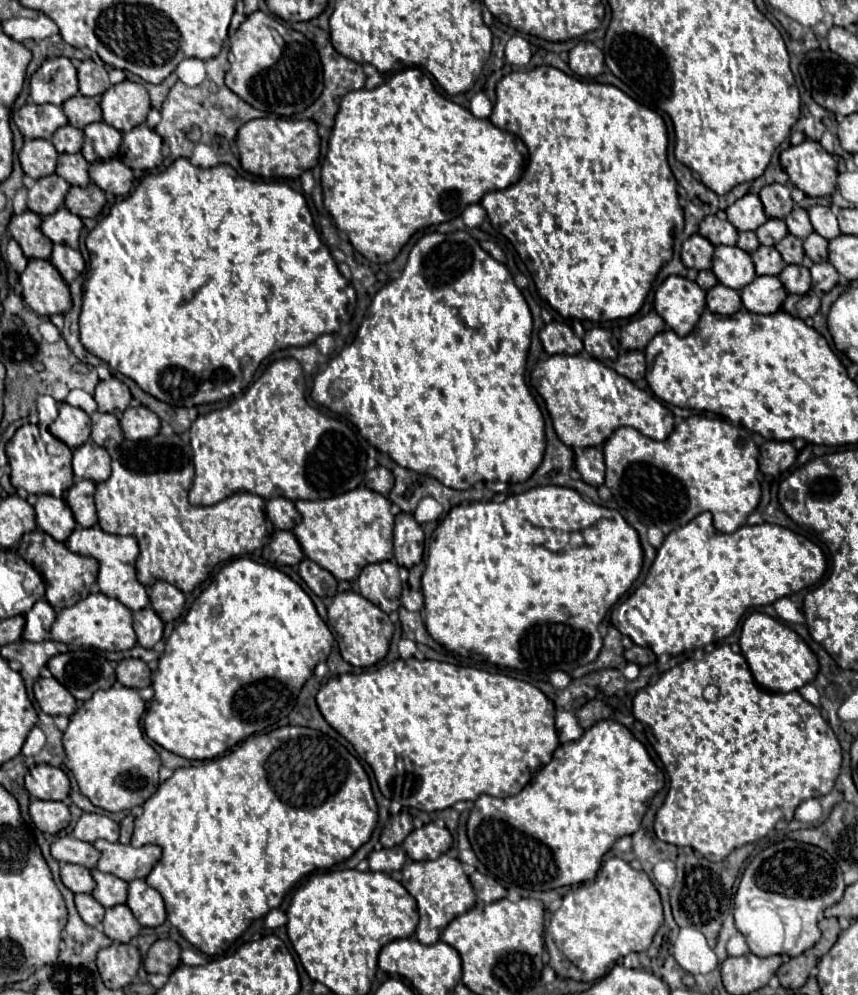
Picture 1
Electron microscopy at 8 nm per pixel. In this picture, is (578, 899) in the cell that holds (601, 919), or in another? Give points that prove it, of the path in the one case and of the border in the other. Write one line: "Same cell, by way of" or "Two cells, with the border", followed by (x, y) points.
Same cell, by way of (594, 914), (581, 898)

